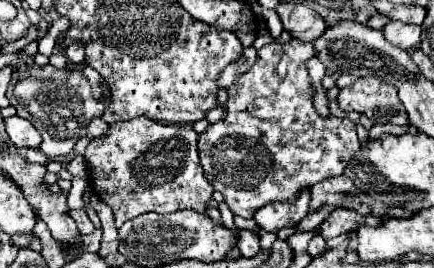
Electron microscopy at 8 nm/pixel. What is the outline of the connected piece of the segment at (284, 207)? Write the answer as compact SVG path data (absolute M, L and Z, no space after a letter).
M302 190L296 202L276 202L270 206L262 206L262 210L254 214L254 220L266 232L278 232L284 226L296 226L308 214L310 198L312 198L312 192Z

